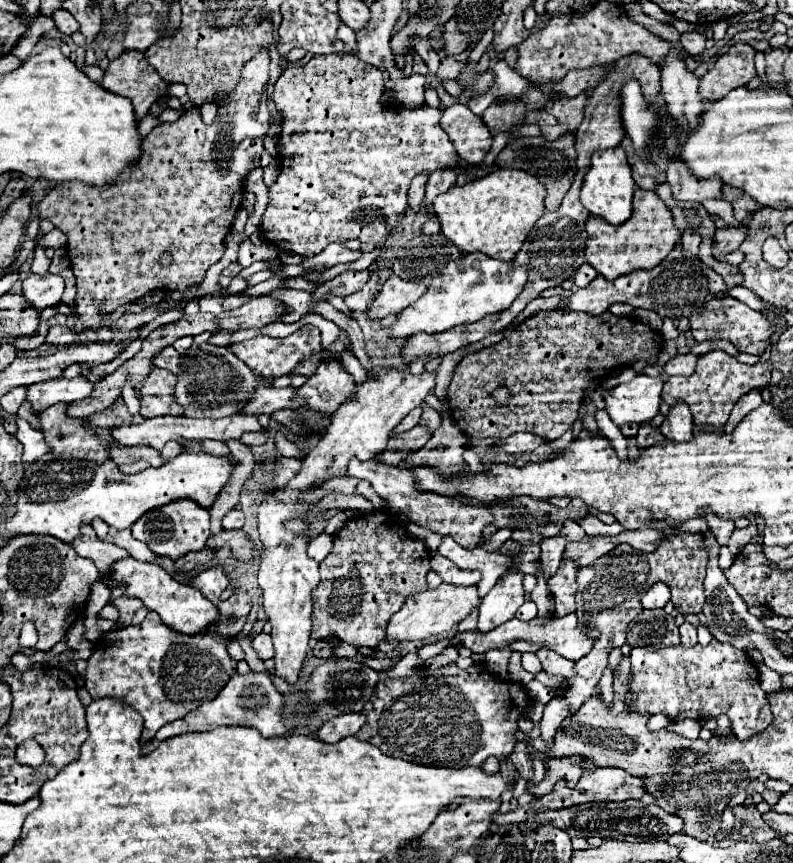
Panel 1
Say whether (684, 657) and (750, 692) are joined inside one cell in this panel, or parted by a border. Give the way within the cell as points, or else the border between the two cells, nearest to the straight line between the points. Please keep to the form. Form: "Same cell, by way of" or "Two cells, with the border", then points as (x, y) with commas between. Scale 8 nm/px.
Same cell, by way of (701, 662), (724, 683)

